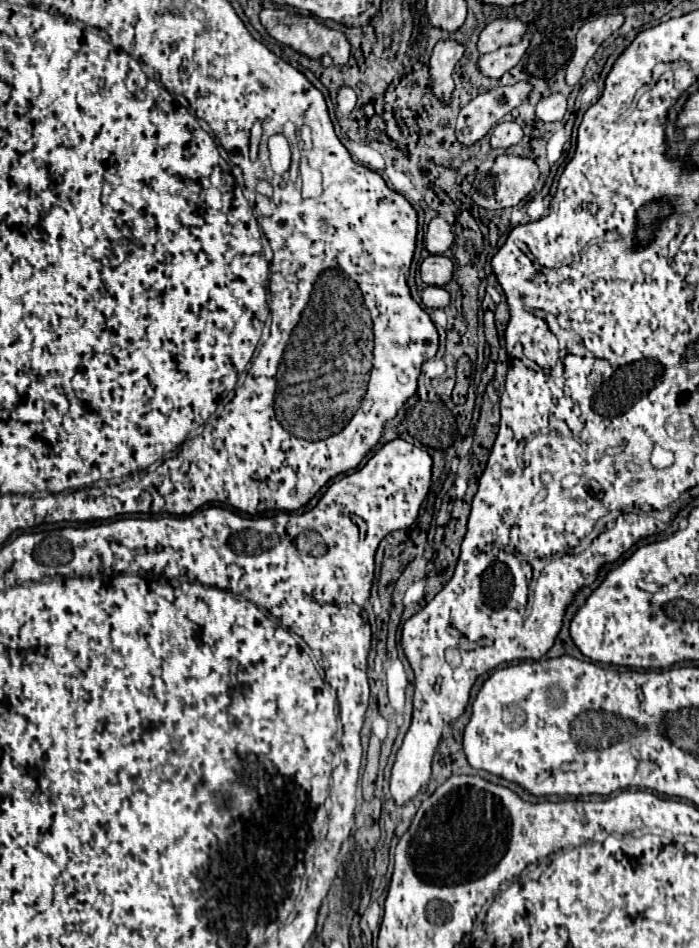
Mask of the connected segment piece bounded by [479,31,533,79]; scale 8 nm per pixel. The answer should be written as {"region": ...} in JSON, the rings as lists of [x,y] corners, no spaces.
{"region":[[[525,33],[525,37],[521,39],[521,43],[517,45],[505,45],[505,47],[499,47],[497,51],[493,51],[493,55],[485,55],[485,65],[479,65],[481,73],[487,75],[487,77],[495,77],[499,79],[505,71],[509,71],[511,67],[515,67],[523,53],[527,51],[529,47],[529,41],[531,41],[533,33]]]}

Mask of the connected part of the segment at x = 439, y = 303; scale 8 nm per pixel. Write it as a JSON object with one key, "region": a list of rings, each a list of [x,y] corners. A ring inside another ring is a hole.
{"region":[[[427,287],[423,293],[421,293],[421,299],[427,307],[447,307],[449,305],[449,293],[441,287]]]}

